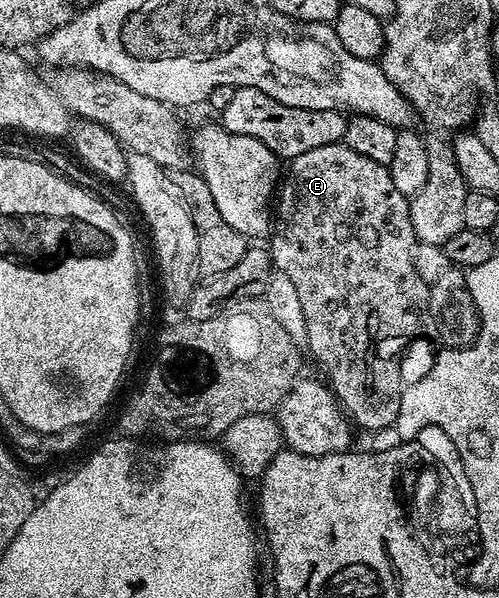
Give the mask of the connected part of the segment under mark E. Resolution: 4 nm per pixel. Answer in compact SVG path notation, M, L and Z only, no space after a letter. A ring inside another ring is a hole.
M338 142L334 145L321 145L318 149L310 149L310 153L302 153L298 157L294 157L286 167L286 174L283 176L282 182L278 187L278 198L274 203L274 222L270 232L270 254L275 267L275 270L286 273L286 277L290 277L291 283L294 285L294 293L298 293L298 305L302 305L302 317L306 321L306 351L316 358L317 363L321 369L324 370L323 378L326 380L328 387L331 388L333 395L336 397L337 403L346 412L347 418L351 420L357 428L359 426L364 431L384 431L395 424L398 417L398 409L400 408L400 393L402 390L402 382L400 383L400 354L408 347L408 342L411 339L416 339L424 330L429 330L432 327L432 314L428 312L428 288L429 284L426 281L422 281L422 277L418 275L418 269L416 268L416 256L414 254L417 238L414 233L414 225L410 221L410 209L408 204L410 202L409 196L398 193L398 188L395 187L394 181L390 177L387 166L379 163L378 161L370 161L370 157L362 157L362 153L354 153L354 149L350 149L344 142Z

